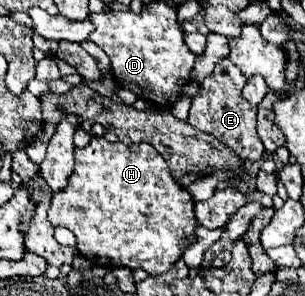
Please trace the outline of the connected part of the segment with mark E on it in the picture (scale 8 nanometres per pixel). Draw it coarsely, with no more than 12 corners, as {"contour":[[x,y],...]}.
{"contour":[[228,58],[200,84],[188,124],[244,160],[264,146],[248,78]]}

